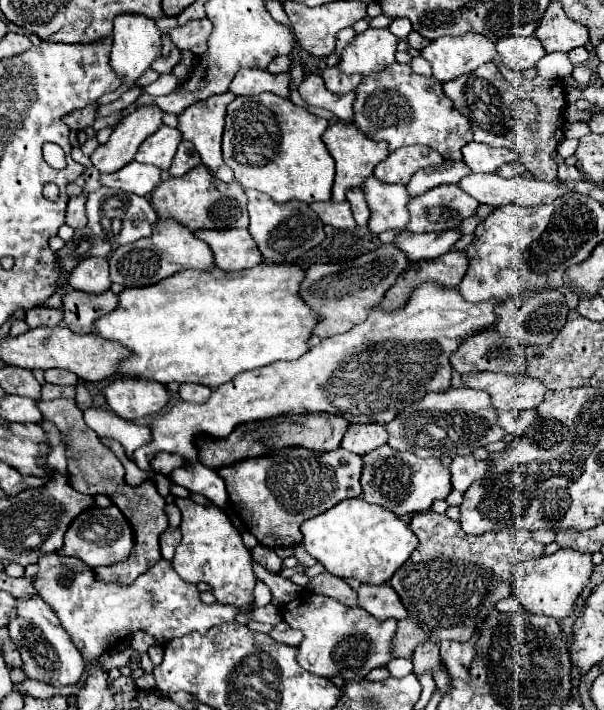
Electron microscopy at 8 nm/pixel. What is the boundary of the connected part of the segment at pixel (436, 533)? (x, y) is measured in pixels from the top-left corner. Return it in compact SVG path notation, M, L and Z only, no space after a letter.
M434 511L416 513L410 521L412 531L416 533L420 545L410 555L410 559L394 573L390 585L400 595L408 617L398 621L398 631L394 637L394 657L408 657L424 641L440 643L444 639L468 641L478 629L478 625L494 611L500 599L506 599L512 593L512 575L522 561L542 557L544 545L532 539L532 533L526 529L506 529L506 531L488 531L482 535L466 535L458 521L452 521L446 515Z

